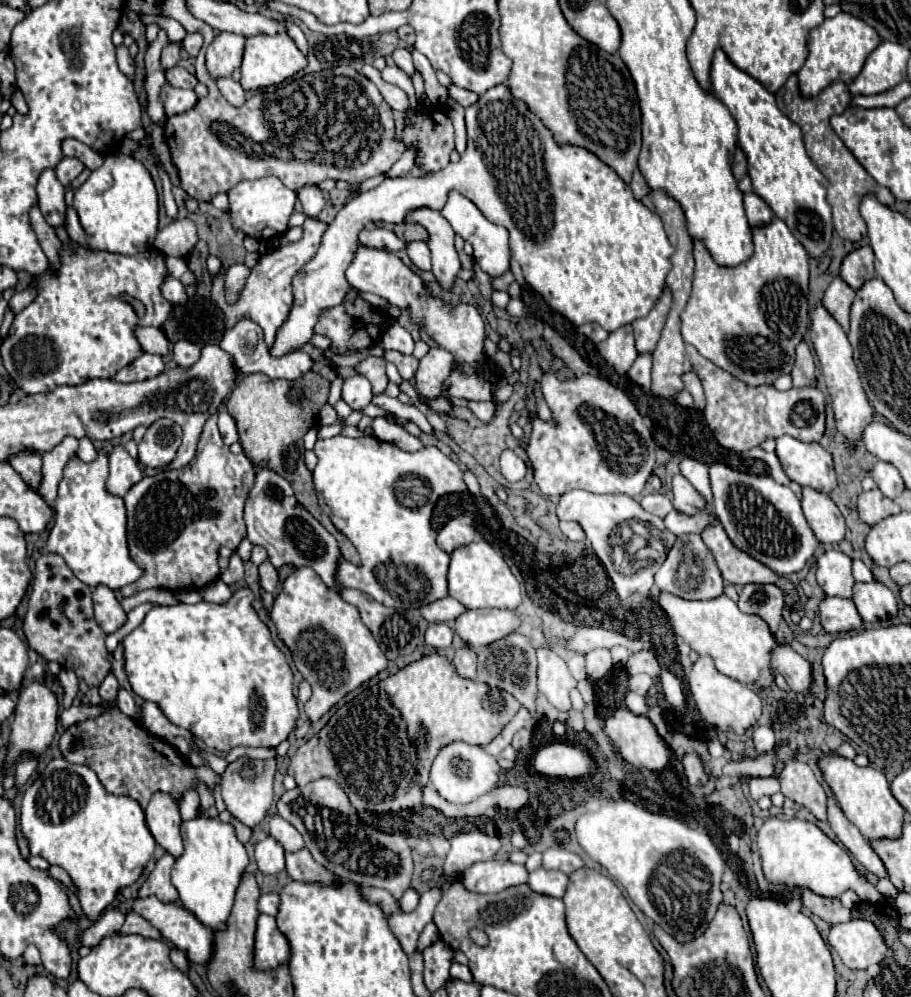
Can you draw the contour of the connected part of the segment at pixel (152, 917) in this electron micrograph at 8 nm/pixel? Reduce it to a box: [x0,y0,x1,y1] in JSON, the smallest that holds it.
[132,896,212,964]

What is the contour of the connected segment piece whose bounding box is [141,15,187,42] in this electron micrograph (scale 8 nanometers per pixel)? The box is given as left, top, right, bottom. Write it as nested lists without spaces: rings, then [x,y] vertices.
[[[141,15],[141,21],[154,21],[160,28],[166,31],[169,42],[182,41],[187,32],[184,27],[176,20],[162,15]]]

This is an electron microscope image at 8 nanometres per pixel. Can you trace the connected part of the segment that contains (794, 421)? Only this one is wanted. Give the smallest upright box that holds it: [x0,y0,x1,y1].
[686,346,826,452]

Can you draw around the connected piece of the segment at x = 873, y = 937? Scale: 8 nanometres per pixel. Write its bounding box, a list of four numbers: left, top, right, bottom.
[828,920,886,968]

